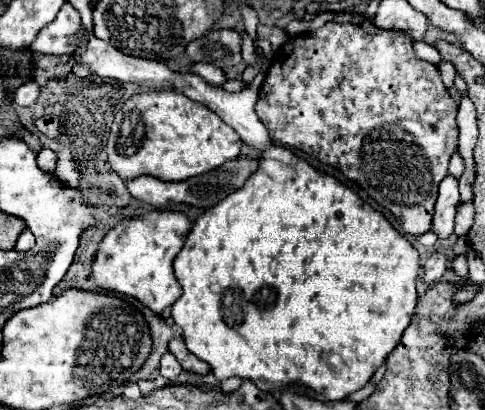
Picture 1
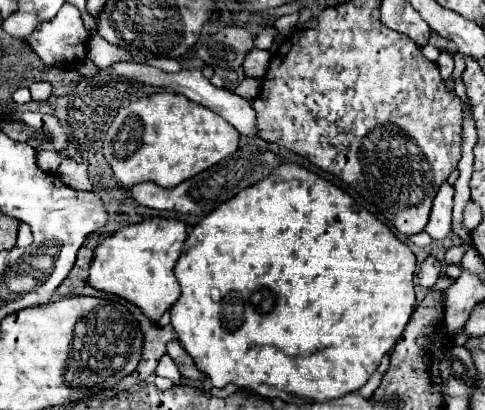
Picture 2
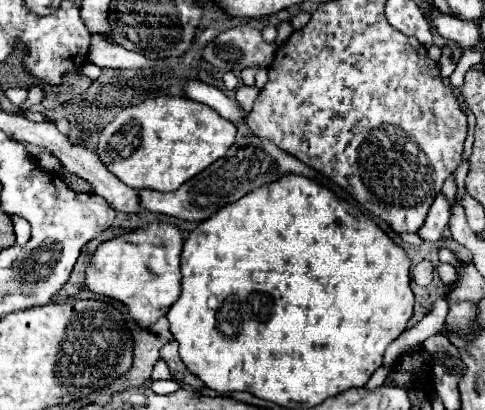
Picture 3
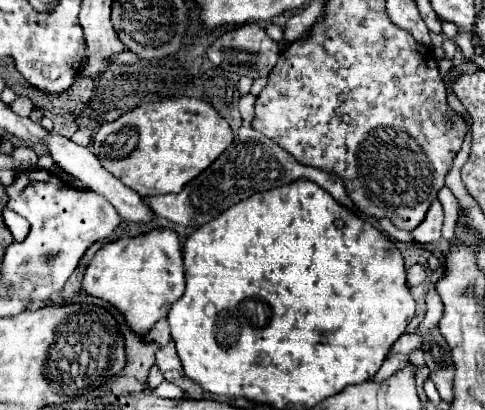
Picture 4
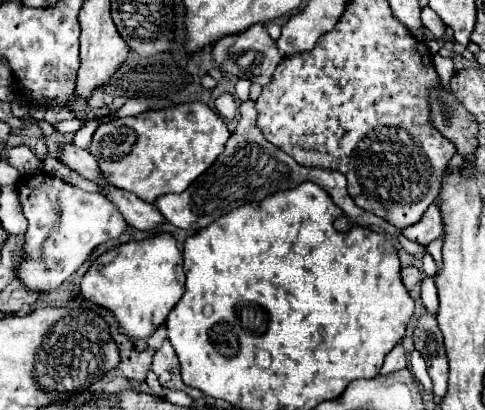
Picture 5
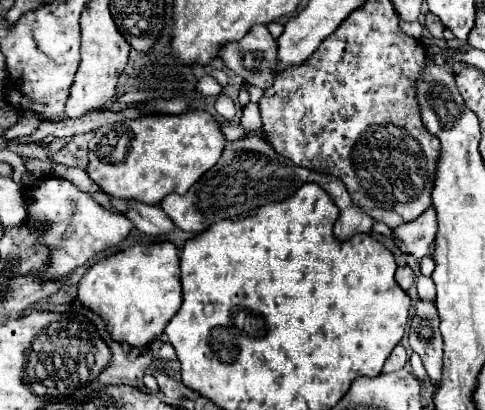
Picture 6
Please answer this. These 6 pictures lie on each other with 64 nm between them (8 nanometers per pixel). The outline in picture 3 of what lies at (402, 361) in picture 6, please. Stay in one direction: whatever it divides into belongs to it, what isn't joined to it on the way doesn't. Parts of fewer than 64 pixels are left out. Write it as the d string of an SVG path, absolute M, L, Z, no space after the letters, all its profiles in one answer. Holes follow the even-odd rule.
M388 366L388 368L378 368L374 374L372 374L372 378L366 382L366 386L364 386L364 390L374 390L374 388L378 388L378 386L382 386L384 384L384 380L386 380L386 376L388 376L388 372L392 370L392 366Z

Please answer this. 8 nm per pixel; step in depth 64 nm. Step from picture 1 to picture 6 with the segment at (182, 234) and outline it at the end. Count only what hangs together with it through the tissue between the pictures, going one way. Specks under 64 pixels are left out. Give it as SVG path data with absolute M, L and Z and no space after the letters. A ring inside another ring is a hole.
M172 242L136 244L98 260L78 284L78 300L102 314L114 340L130 346L146 346L166 328L170 316L182 304L180 258Z

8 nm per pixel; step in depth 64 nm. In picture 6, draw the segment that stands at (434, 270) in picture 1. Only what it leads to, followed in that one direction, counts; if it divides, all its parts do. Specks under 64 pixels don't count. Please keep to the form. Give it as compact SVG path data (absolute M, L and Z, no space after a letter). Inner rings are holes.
M410 266L398 268L398 270L396 270L396 282L398 282L404 290L408 290L408 288L416 282L416 272L414 272Z

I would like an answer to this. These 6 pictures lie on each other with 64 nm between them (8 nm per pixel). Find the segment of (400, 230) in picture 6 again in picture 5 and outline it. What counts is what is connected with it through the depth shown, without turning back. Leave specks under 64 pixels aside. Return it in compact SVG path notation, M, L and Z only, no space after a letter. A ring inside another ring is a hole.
M430 204L428 212L424 212L422 220L416 222L412 228L404 228L402 234L418 244L430 244L432 240L442 236L442 216L438 204Z

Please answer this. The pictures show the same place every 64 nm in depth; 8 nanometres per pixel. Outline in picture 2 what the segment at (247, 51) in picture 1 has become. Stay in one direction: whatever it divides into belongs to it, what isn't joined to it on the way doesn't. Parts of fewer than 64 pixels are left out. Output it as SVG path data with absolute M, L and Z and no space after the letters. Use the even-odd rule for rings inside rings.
M254 48L254 50L250 50L250 52L246 54L242 66L244 66L244 74L246 74L246 76L258 78L258 76L264 76L264 74L266 74L268 64L270 64L270 52L268 52L268 50L262 52L262 50Z

